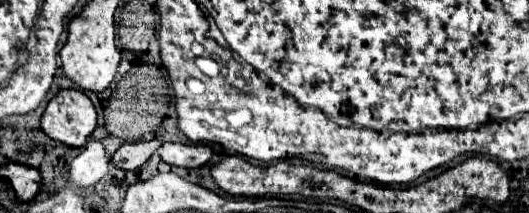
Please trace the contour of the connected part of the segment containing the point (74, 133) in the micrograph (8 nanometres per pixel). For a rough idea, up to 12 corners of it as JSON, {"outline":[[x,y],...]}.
{"outline":[[59,90],[41,118],[43,132],[85,146],[95,106],[81,90]]}

